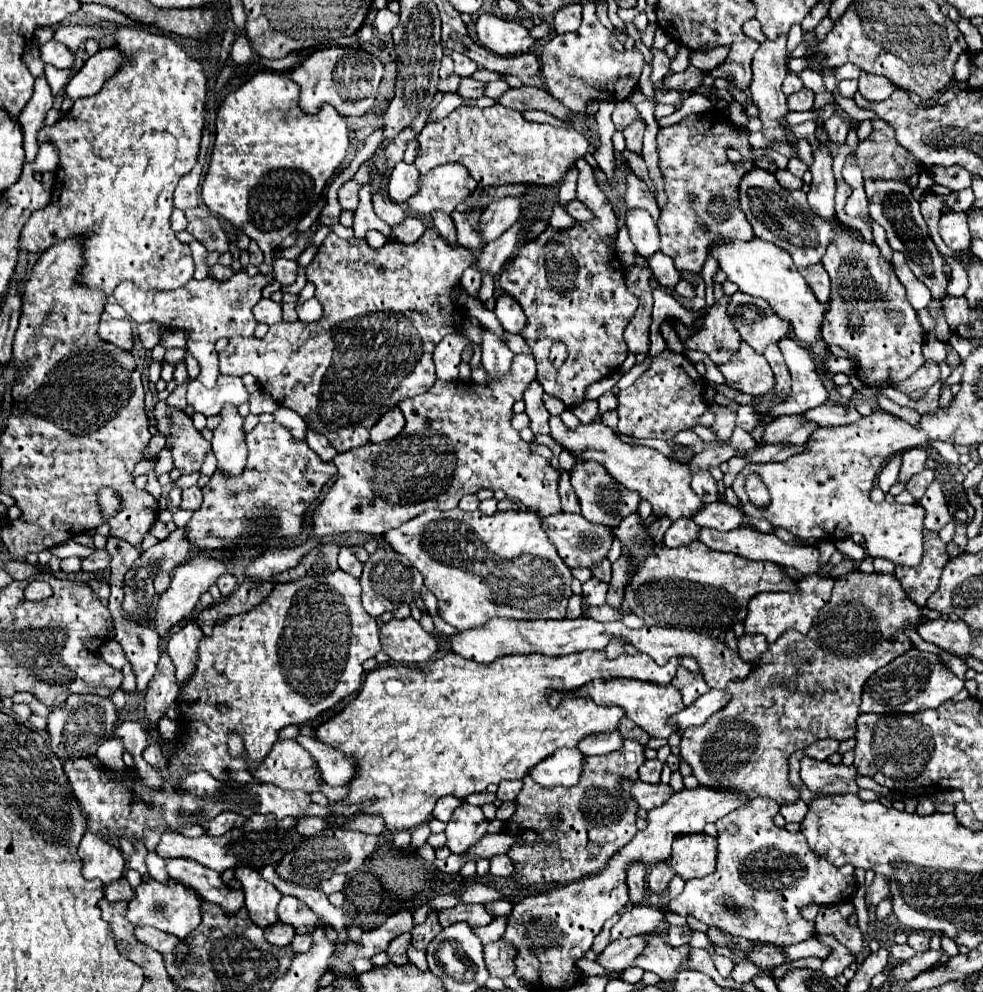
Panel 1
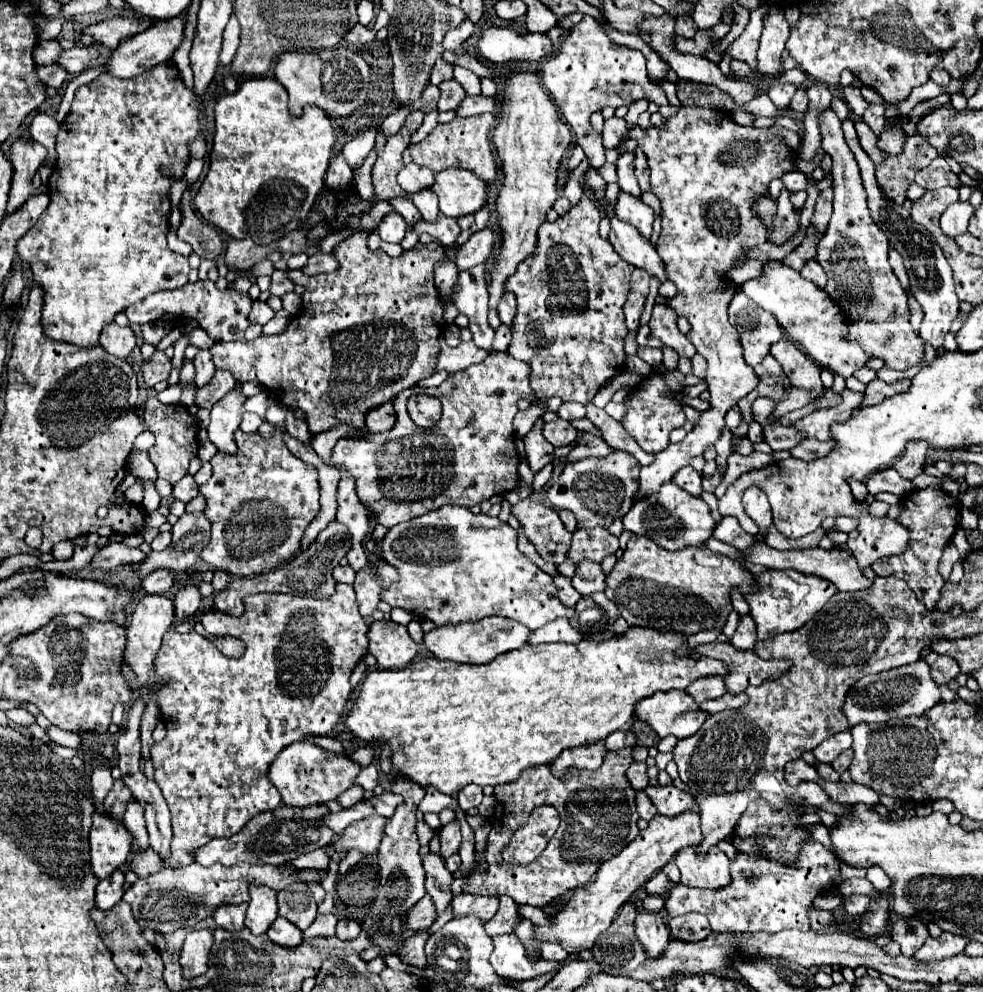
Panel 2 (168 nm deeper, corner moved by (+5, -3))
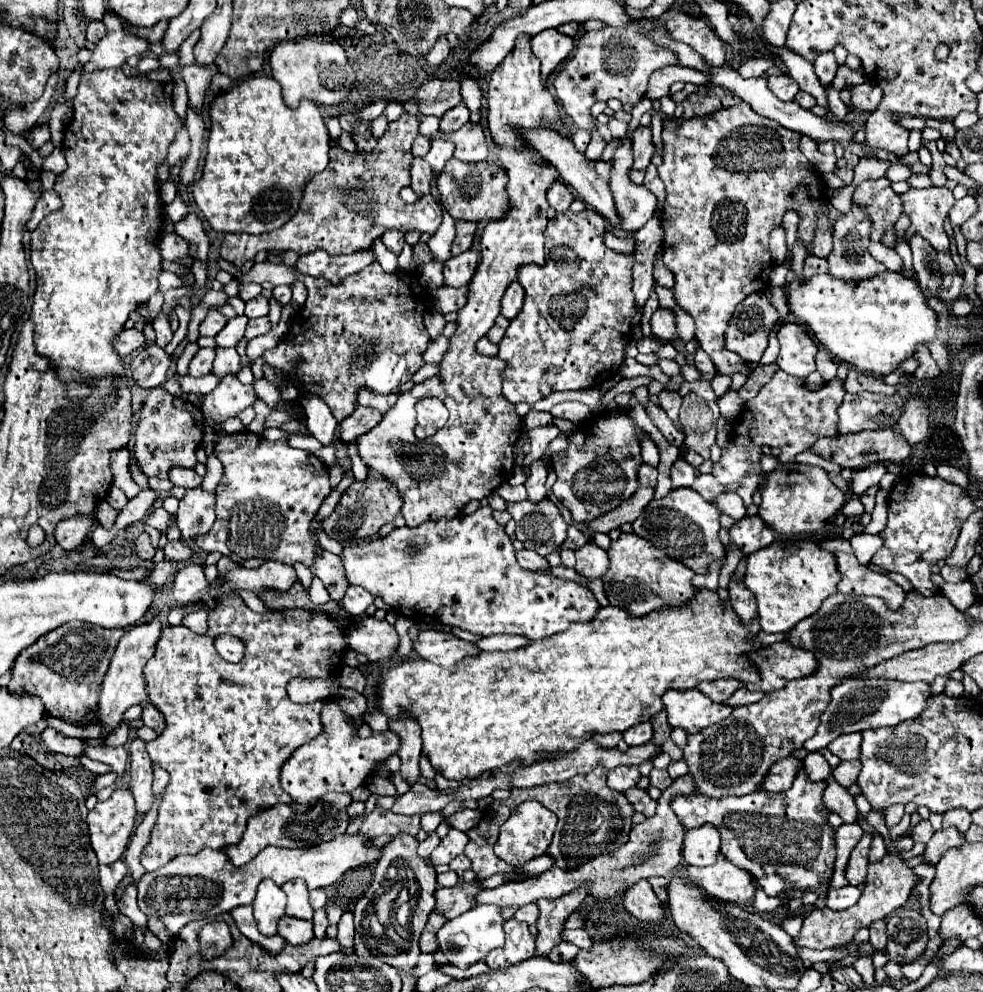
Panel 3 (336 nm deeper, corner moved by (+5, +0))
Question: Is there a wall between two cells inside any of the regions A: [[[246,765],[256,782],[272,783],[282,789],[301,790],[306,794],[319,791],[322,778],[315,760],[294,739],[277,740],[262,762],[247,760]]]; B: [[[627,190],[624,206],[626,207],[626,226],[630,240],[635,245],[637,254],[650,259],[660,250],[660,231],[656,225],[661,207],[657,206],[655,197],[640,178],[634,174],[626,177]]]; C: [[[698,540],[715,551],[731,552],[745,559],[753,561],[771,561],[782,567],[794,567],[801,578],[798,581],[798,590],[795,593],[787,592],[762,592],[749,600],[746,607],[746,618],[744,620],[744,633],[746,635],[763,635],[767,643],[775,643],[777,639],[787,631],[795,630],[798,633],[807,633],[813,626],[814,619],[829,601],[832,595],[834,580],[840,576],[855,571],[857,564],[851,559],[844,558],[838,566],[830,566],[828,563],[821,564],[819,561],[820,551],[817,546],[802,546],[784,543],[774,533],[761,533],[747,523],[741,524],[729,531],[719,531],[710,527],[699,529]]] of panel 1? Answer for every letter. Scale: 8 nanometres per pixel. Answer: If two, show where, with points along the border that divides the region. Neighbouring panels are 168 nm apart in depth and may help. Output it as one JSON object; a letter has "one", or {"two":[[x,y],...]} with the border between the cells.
{"A":"one","B":{"two":[[627,210],[643,209],[655,222]]},"C":{"two":[[801,577],[817,573],[829,576],[833,580]]}}

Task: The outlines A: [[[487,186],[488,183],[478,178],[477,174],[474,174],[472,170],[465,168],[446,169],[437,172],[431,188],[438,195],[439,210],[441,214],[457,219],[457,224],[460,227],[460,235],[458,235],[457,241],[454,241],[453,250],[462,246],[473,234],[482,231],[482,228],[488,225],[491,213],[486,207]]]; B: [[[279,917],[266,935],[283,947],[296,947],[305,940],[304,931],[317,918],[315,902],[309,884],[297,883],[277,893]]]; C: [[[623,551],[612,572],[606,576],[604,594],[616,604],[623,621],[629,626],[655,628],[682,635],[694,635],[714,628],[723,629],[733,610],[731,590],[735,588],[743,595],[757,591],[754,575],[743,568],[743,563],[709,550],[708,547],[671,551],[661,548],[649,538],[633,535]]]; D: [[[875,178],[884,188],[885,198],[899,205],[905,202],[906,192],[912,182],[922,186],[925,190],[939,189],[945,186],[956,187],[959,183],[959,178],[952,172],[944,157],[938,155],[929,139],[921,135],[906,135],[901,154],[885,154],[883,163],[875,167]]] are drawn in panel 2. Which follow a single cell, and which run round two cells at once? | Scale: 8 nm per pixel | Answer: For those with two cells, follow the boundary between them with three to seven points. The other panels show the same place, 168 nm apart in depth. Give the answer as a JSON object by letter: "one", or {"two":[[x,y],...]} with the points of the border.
{"A":{"two":[[485,207],[470,213],[456,218]]},"B":{"two":[[279,917],[283,916],[289,919],[302,930]]},"C":"one","D":{"two":[[938,155],[914,176],[915,181]]}}

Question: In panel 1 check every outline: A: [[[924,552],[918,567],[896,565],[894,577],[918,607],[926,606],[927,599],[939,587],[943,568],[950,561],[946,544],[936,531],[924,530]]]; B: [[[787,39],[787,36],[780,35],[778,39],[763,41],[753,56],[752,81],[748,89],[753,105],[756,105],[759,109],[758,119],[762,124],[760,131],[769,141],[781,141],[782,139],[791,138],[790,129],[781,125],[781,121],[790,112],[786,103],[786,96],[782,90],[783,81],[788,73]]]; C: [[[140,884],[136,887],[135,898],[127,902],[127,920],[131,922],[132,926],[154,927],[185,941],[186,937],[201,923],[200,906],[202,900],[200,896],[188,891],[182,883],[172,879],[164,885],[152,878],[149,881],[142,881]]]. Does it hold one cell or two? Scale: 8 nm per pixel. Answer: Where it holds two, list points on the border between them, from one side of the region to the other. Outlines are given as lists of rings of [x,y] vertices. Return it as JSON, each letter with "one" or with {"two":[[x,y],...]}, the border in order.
{"A":"one","B":"one","C":"one"}

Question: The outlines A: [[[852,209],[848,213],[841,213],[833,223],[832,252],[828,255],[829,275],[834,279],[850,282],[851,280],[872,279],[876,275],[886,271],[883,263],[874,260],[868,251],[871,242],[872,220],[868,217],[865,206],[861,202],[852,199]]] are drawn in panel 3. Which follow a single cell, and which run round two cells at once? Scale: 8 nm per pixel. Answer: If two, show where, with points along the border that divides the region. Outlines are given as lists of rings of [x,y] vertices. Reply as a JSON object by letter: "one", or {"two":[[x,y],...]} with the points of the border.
{"A":"one"}

